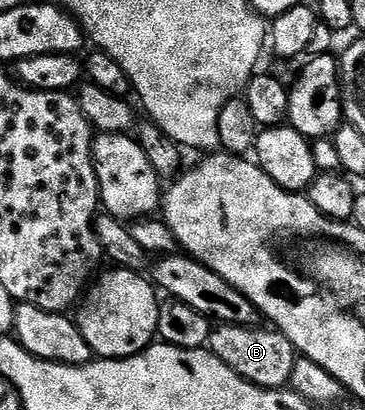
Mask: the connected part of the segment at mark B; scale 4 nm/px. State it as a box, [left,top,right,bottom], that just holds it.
[209,324,300,389]

